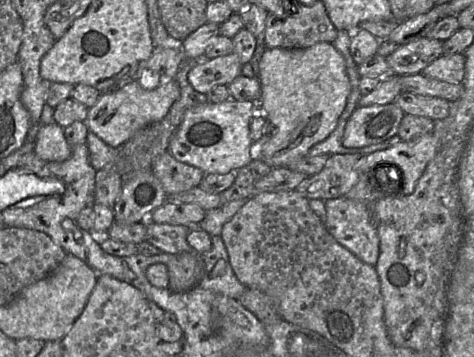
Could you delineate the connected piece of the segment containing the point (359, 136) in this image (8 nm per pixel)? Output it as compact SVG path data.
M396 103L358 106L346 124L343 146L362 148L397 135L404 114Z

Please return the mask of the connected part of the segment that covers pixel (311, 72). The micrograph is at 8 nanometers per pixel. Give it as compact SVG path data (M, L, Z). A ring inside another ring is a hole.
M320 42L305 49L265 49L259 61L258 81L261 98L257 102L263 117L272 125L272 138L262 146L259 158L271 168L287 167L307 154L315 144L325 140L336 128L350 92L345 59L332 43Z

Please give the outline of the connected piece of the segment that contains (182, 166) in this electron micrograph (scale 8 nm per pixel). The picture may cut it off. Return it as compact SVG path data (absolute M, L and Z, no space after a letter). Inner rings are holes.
M169 151L157 158L153 165L153 173L167 196L199 186L205 176L201 169L178 161Z

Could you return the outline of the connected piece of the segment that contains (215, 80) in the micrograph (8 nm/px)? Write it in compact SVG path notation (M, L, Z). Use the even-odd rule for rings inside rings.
M236 53L200 59L195 62L188 73L188 80L196 92L207 94L218 85L229 85L241 75L243 64Z

